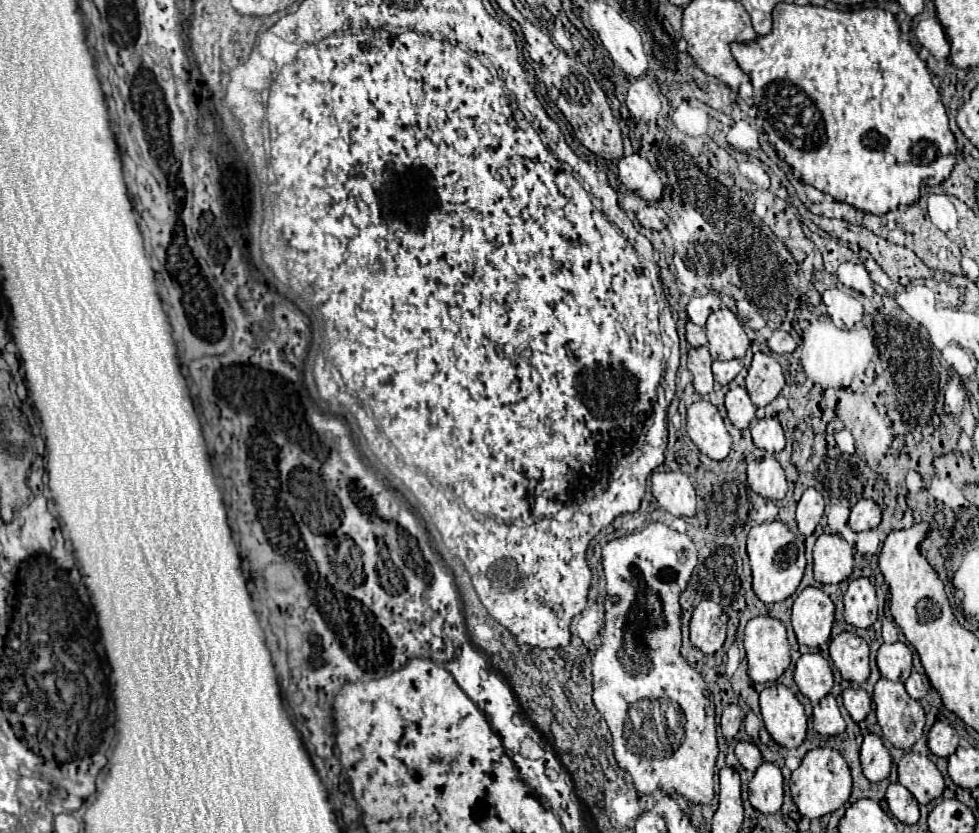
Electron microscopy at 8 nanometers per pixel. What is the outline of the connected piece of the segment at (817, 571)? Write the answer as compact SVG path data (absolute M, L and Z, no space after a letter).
M821 535L813 547L813 577L819 583L841 583L853 573L851 545L839 535Z

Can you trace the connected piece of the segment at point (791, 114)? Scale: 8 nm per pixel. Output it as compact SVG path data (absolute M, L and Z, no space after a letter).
M777 3L773 9L773 31L769 35L757 37L747 43L733 43L731 53L737 59L739 67L749 75L753 85L753 103L757 107L757 115L763 119L763 131L769 135L769 143L775 147L775 151L783 157L783 161L801 175L801 179L815 189L829 193L837 201L849 203L851 207L873 213L873 215L885 215L887 211L895 209L897 205L909 205L919 199L919 189L923 185L939 185L945 181L953 167L955 167L955 153L957 143L949 129L947 113L941 103L941 95L937 87L933 85L933 77L925 65L925 61L919 59L911 43L901 35L899 23L895 21L893 13L881 9L881 7L861 7L853 11L839 11L839 9L827 9L827 7L815 7L815 5L795 5L795 3Z

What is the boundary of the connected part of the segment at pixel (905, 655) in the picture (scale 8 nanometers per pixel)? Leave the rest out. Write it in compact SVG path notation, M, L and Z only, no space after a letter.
M899 641L891 645L881 645L877 651L877 667L881 667L881 677L905 683L905 679L913 671L909 647Z

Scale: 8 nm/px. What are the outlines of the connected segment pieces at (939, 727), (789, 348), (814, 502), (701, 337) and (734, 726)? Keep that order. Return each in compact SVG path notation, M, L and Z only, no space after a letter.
M935 723L927 735L927 747L937 757L949 757L959 745L957 731L947 723Z
M773 331L771 339L767 339L767 347L777 355L785 355L785 353L793 353L797 343L787 331Z
M809 487L801 501L797 503L797 515L795 515L795 521L797 521L797 529L801 535L811 535L817 527L817 523L821 521L823 517L823 497L819 495L817 489Z
M687 323L685 331L687 331L687 341L689 341L691 347L707 345L707 335L705 335L705 329L703 329L703 327L697 327L697 325L693 325L693 323Z
M727 705L721 715L721 733L727 741L731 741L741 727L741 709L737 705Z

